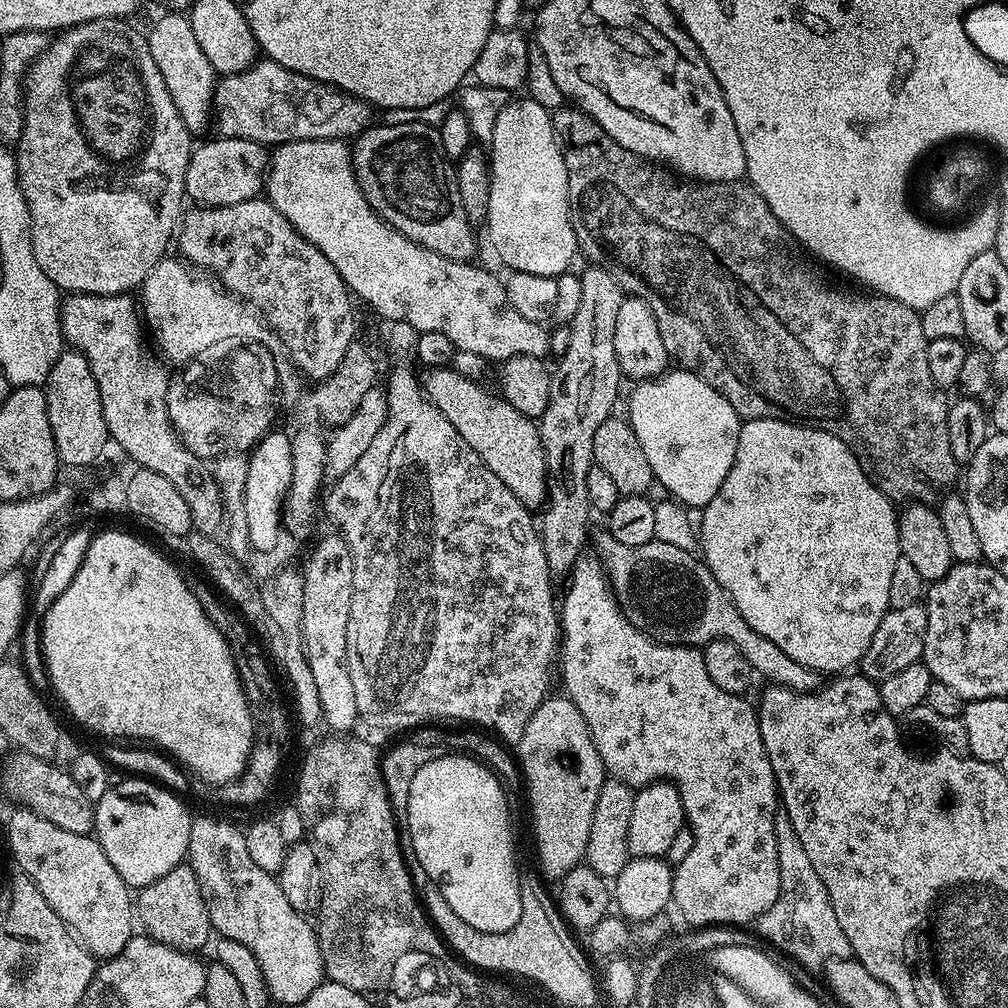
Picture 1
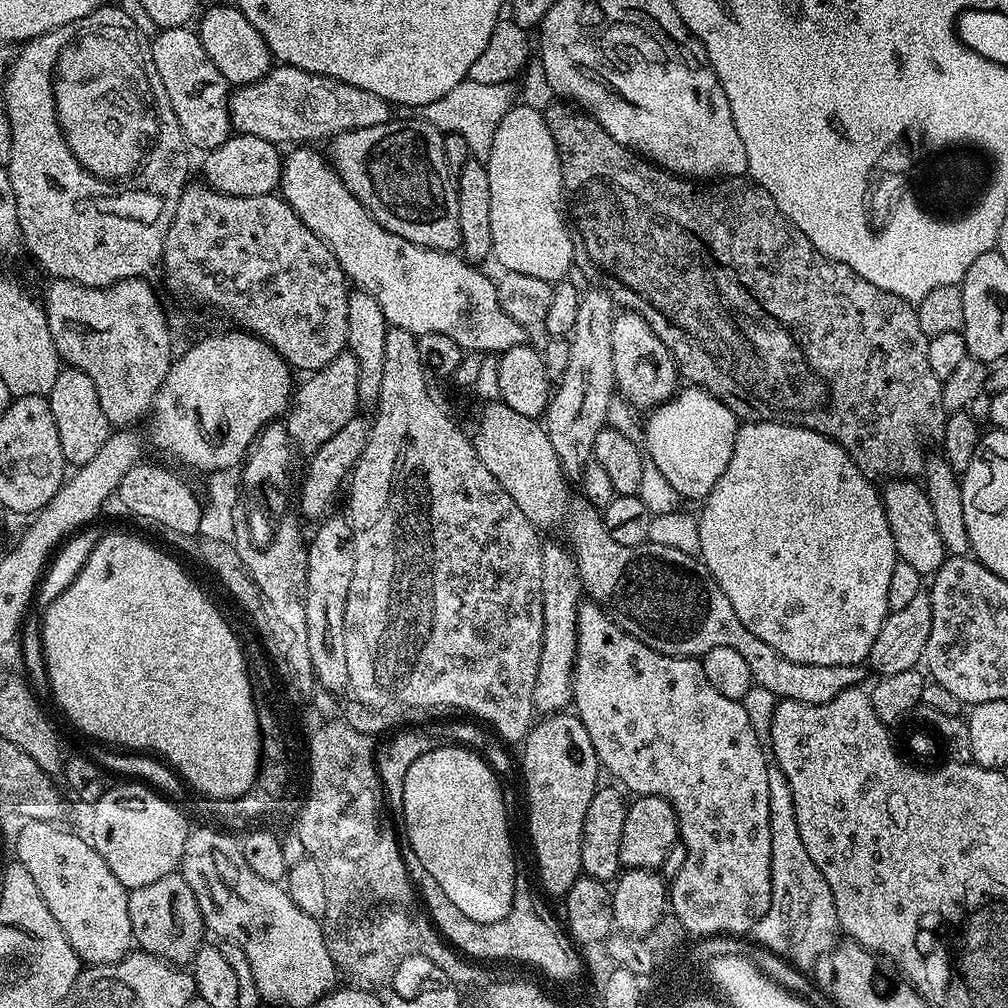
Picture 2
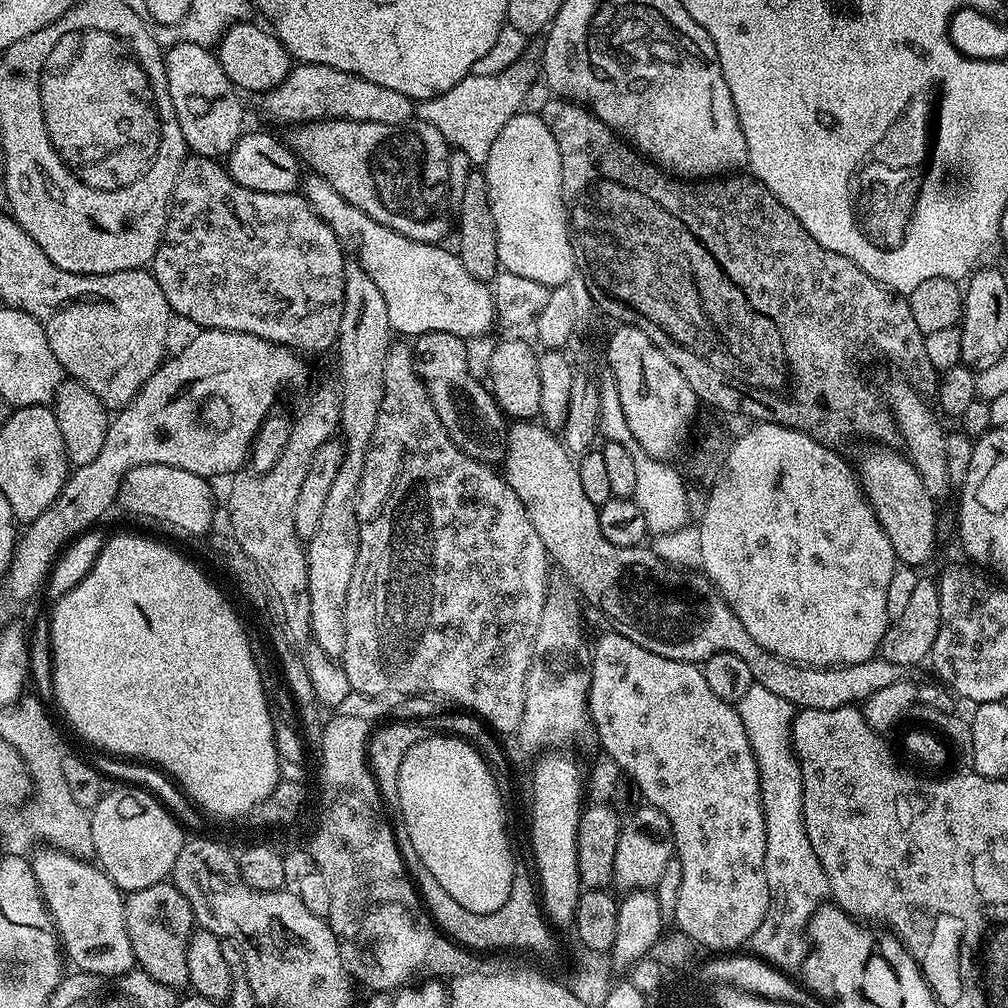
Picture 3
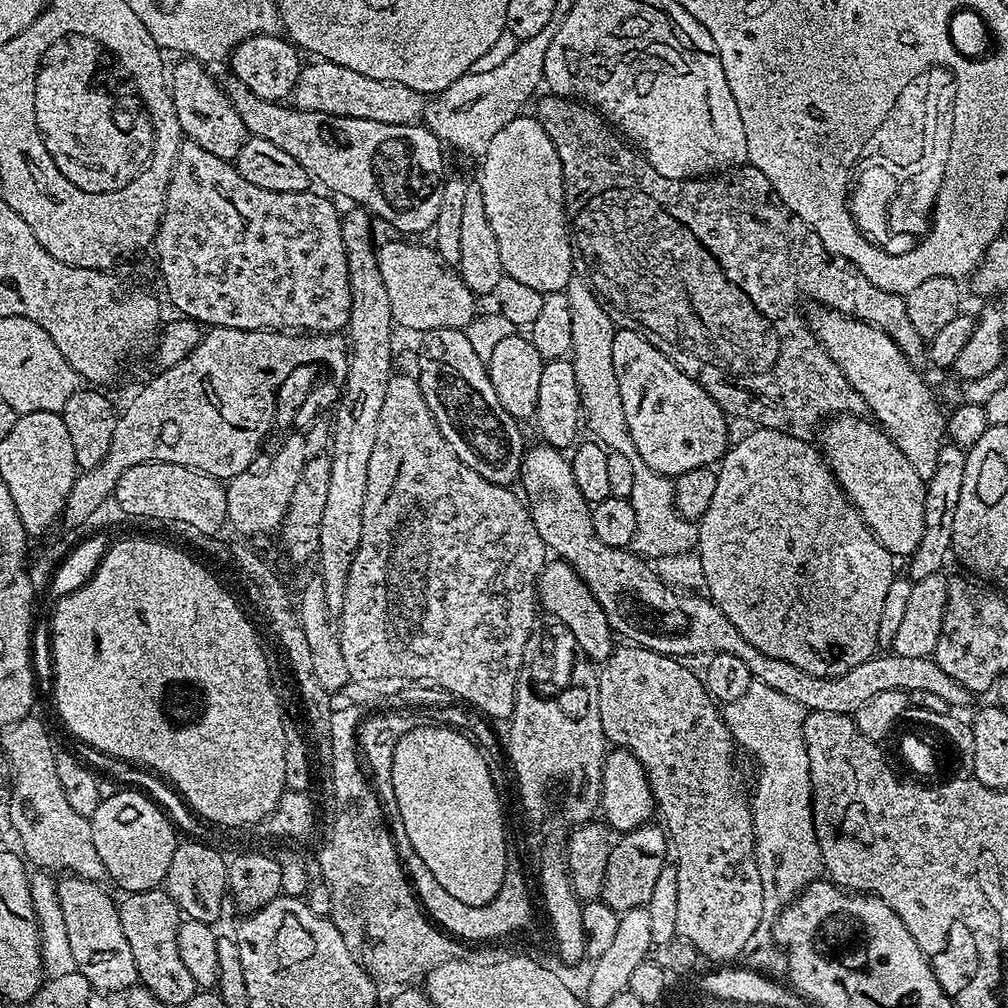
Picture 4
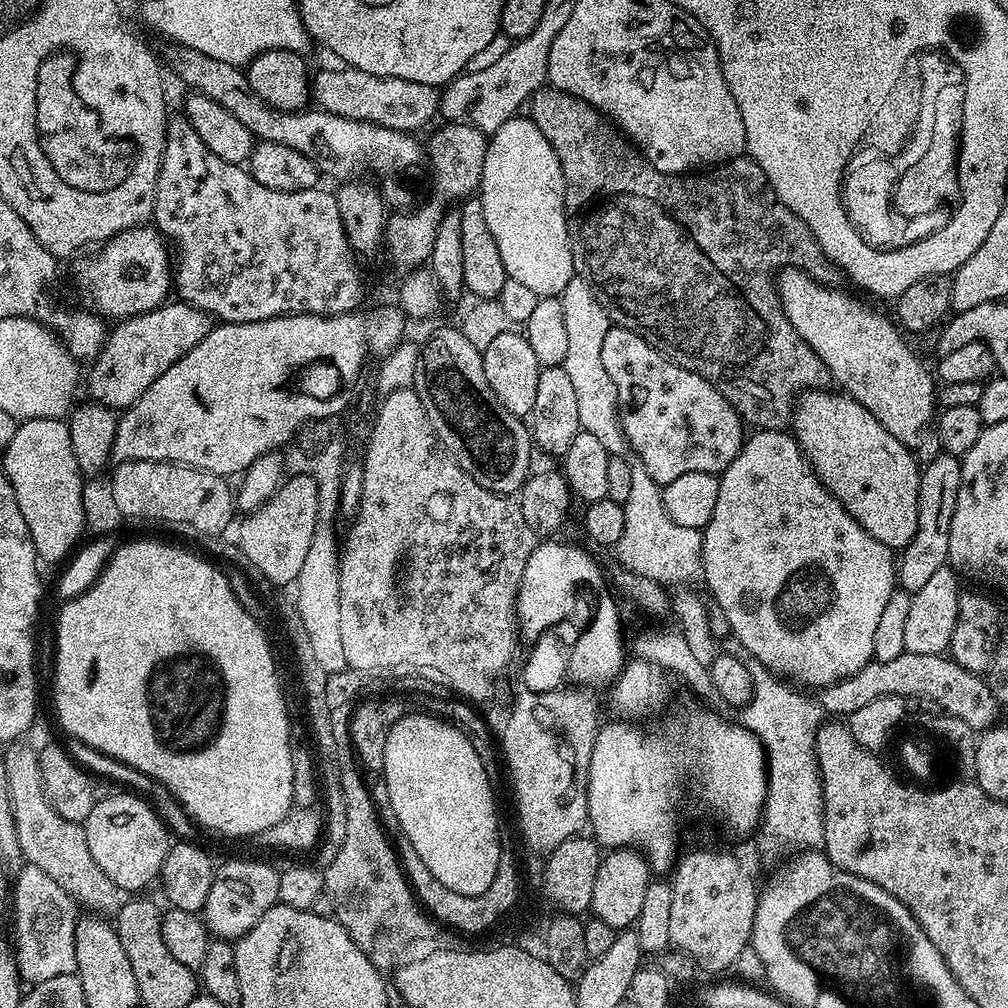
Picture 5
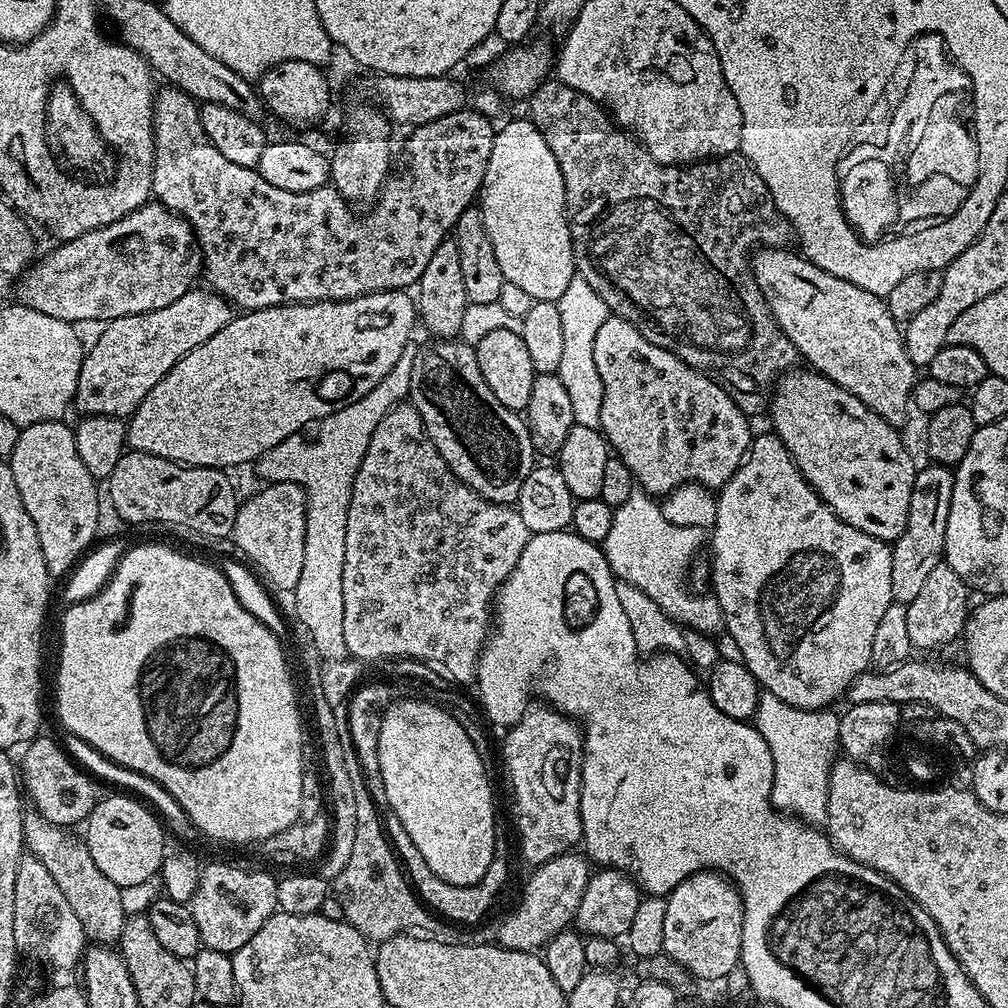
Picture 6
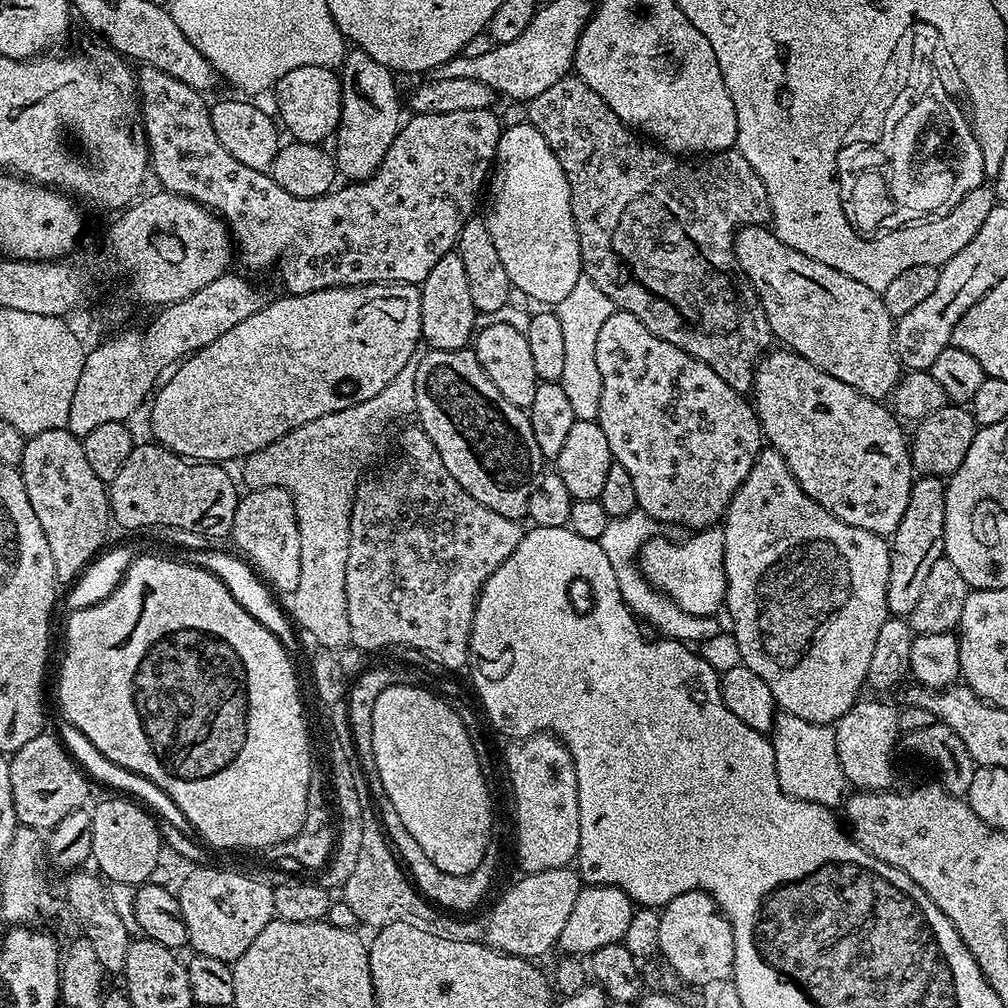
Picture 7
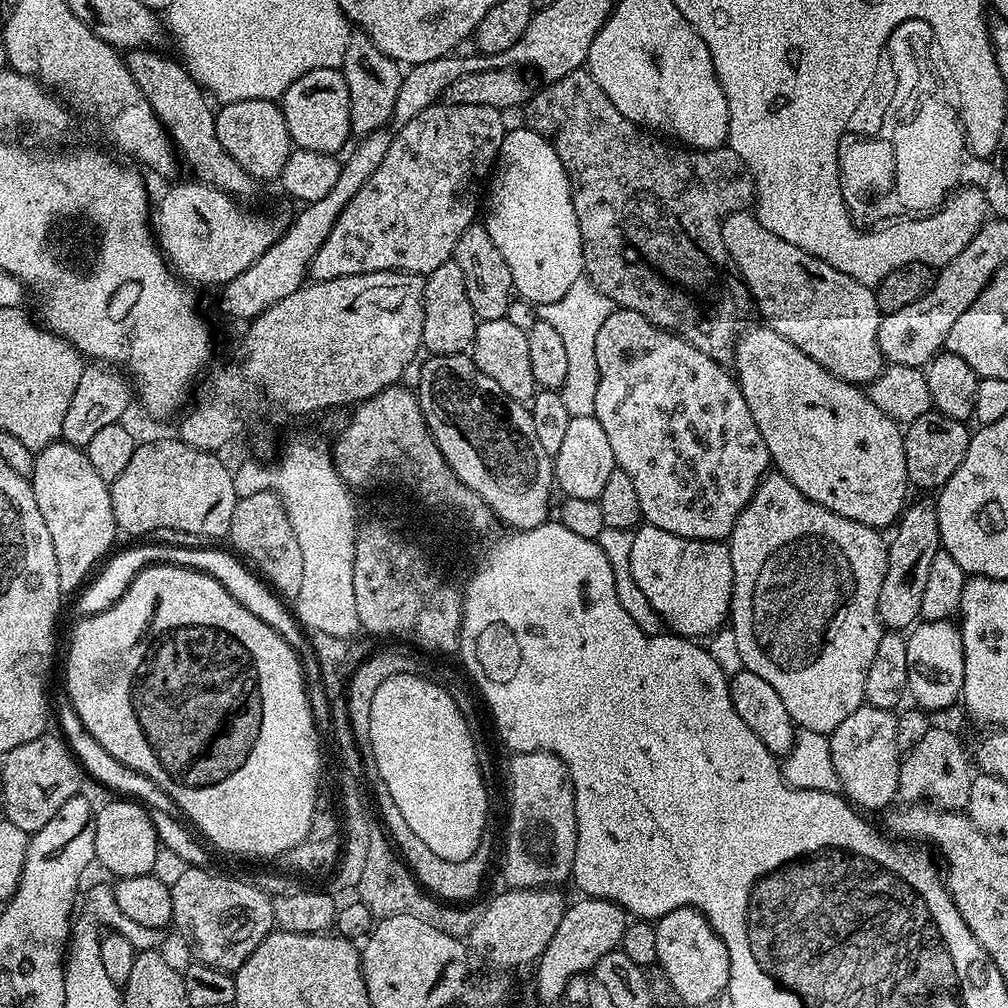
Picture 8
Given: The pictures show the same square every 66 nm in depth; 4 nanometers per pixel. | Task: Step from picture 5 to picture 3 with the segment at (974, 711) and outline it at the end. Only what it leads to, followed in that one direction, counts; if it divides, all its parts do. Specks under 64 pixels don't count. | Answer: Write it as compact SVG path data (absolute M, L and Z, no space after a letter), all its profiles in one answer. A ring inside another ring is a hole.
M512 422L507 425L503 464L504 481L510 486L510 490L514 490L514 494L518 494L518 502L522 502L530 523L534 525L534 530L538 530L538 538L542 538L542 546L546 546L549 561L555 567L557 564L568 575L565 576L567 583L612 623L609 624L611 631L630 638L630 642L642 646L642 650L650 650L662 658L697 666L703 665L704 661L719 652L738 654L738 658L742 658L742 662L750 666L750 674L755 683L766 686L766 690L778 694L778 698L786 698L786 702L790 702L796 710L838 710L847 704L856 706L870 698L870 694L905 679L905 665L886 662L883 658L842 664L838 668L811 668L784 660L758 646L758 642L750 638L746 626L738 622L738 614L730 610L730 606L720 597L703 571L668 564L648 546L619 548L606 542L606 538L602 538L602 526L598 526L599 507L590 502L586 494L582 494L582 478L577 461L565 448L563 439L543 423Z

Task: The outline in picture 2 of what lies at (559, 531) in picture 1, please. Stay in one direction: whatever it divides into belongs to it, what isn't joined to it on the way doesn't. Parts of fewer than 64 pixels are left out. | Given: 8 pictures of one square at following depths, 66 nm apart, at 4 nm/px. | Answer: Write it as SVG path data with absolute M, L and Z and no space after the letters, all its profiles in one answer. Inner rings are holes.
M592 286L587 290L589 292L581 295L578 318L570 334L569 362L555 385L546 413L550 446L554 446L564 475L569 478L579 477L581 470L593 459L594 438L598 438L607 425L610 402L618 392L614 378L614 350L610 350L614 305L599 288ZM559 539L542 547L542 610L544 637L542 658L538 660L538 678L534 682L535 711L540 714L563 712L572 704L572 671L576 665L578 608L582 603L582 585L571 548Z

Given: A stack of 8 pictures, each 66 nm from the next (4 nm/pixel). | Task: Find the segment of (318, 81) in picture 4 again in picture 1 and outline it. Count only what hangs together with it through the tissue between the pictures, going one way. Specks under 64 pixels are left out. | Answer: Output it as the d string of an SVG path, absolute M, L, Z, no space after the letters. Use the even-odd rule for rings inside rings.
M267 58L257 59L245 72L220 76L212 102L214 124L220 127L221 137L250 139L265 146L291 140L347 141L374 124L374 109L365 100L294 70L286 70Z

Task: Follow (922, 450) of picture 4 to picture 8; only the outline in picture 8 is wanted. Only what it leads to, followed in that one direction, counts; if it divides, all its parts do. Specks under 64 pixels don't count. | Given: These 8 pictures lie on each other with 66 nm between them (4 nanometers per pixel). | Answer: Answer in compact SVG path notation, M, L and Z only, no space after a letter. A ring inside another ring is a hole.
M748 210L732 212L724 218L722 226L722 242L732 260L732 267L740 274L741 280L752 295L752 303L758 309L765 325L773 328L786 342L794 342L802 354L814 358L818 366L830 370L847 384L867 386L874 378L878 378L886 367L884 355L880 353L878 342L878 326L881 310L876 301L875 291L869 285L860 284L854 278L842 274L842 270L834 270L822 258L814 258L806 254L806 250L798 250L798 246L790 246L778 234L770 234L762 222Z

